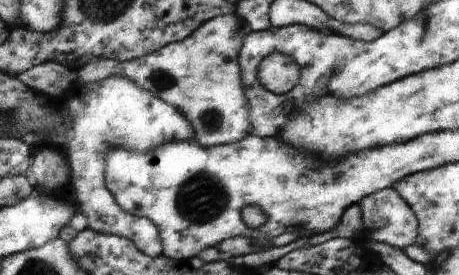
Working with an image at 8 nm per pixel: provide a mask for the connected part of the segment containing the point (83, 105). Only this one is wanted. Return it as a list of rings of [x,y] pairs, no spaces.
[[[111,76],[100,82],[84,83],[82,91],[74,97],[66,97],[63,100],[65,113],[69,118],[69,127],[72,132],[68,139],[68,160],[72,167],[72,189],[78,198],[79,208],[82,214],[88,219],[89,228],[102,234],[111,234],[131,240],[140,252],[146,253],[151,257],[162,255],[161,240],[159,238],[159,229],[144,217],[132,217],[128,212],[116,204],[115,197],[109,189],[105,187],[105,178],[103,173],[103,162],[105,156],[112,148],[126,148],[127,150],[137,150],[146,152],[169,142],[183,142],[195,136],[195,131],[191,123],[182,111],[168,104],[158,96],[148,92],[146,88],[140,87],[134,80],[123,76]]]

